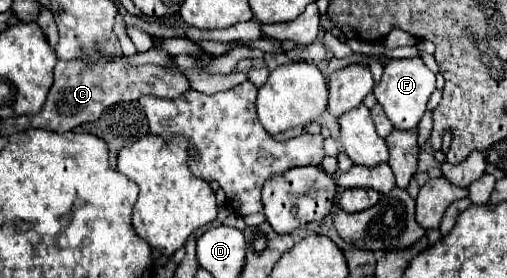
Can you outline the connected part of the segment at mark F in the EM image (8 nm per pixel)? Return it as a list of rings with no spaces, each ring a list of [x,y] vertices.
[[[415,56],[389,60],[387,66],[383,68],[381,80],[373,88],[373,94],[397,130],[411,130],[419,124],[421,116],[425,114],[427,100],[433,94],[433,90],[435,90],[435,74],[425,66],[425,62],[419,56]]]

